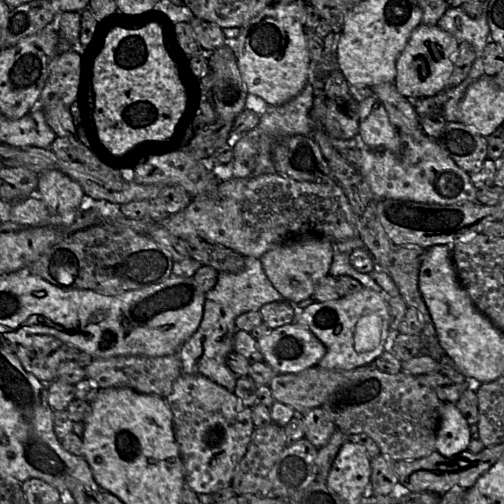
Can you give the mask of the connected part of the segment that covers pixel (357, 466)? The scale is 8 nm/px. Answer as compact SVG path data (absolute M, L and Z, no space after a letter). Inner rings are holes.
M347 440L329 470L326 485L345 501L359 500L371 483L371 458L358 442Z

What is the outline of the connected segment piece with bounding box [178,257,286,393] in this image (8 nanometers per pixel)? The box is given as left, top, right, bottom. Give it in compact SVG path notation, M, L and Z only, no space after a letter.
M245 257L245 268L240 273L218 272L216 285L205 294L198 329L178 351L182 373L202 375L233 393L237 377L228 368L226 359L233 352L234 335L238 331L236 318L245 312L259 311L265 304L284 301L285 298L271 284L258 258Z

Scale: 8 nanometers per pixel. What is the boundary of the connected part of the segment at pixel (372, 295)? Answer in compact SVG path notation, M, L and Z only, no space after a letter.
M366 287L338 300L315 301L299 316L296 315L296 323L309 329L325 345L327 352L317 366L328 370L374 366L375 360L385 351L390 322L388 301L380 293Z

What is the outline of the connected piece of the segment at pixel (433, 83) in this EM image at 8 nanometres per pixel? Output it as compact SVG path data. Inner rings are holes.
M418 25L396 60L395 87L407 99L435 96L448 87L459 42L449 33L435 26Z

